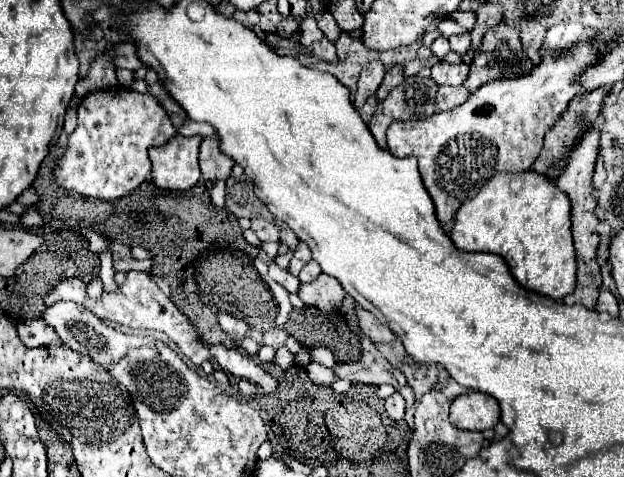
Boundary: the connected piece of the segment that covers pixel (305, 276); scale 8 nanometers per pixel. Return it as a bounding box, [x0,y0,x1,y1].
[298,260,322,283]

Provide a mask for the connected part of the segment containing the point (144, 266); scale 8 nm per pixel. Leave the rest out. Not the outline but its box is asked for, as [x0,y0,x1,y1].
[114,260,152,272]

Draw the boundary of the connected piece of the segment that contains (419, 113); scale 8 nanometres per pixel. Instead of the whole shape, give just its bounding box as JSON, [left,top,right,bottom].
[370,76,438,148]

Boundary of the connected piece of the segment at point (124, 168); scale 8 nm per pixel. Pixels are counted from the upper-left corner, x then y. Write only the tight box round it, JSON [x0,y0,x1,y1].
[54,88,176,202]

